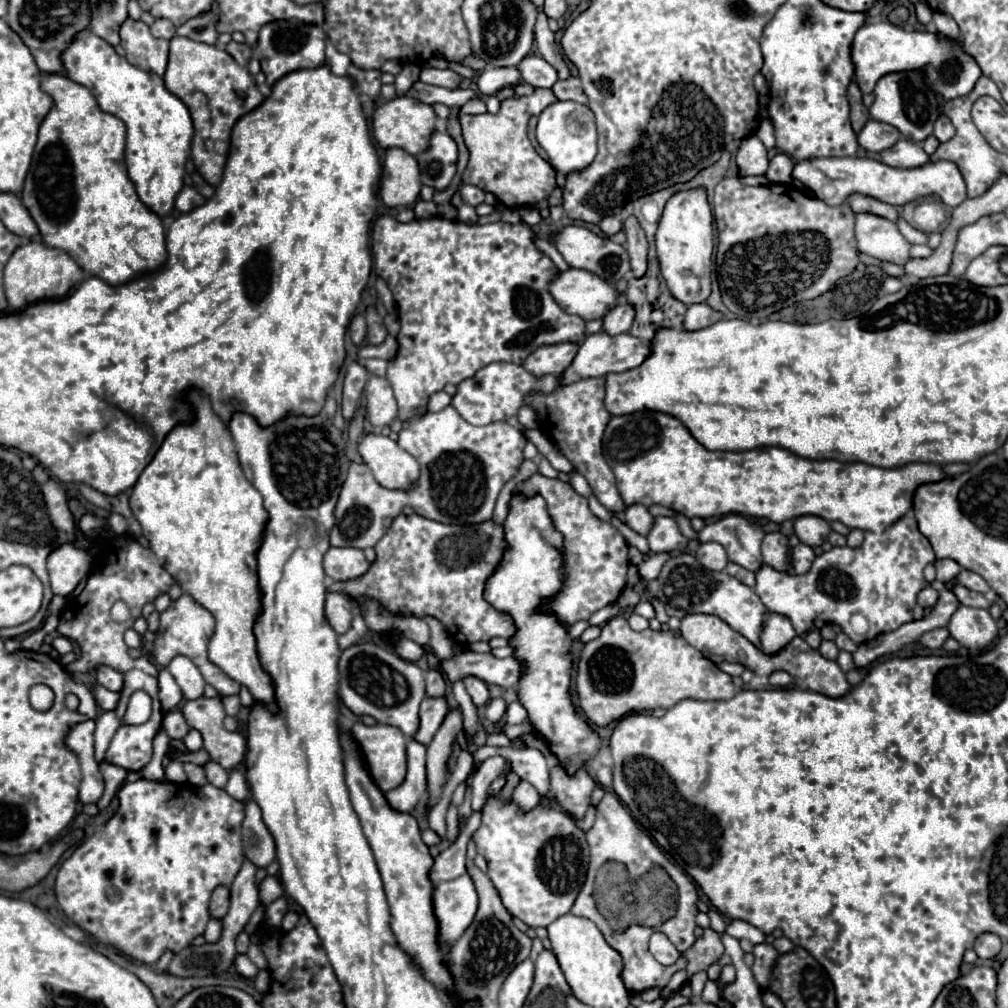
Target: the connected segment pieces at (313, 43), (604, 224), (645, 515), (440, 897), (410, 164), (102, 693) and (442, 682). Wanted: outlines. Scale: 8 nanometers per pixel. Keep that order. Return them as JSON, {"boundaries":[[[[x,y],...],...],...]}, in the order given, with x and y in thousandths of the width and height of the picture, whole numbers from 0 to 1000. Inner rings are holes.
{"boundaries":[[[[276,20],[276,22],[264,24],[258,30],[252,56],[258,60],[260,71],[264,73],[264,83],[272,85],[278,77],[282,77],[288,71],[319,65],[323,62],[321,48],[323,48],[323,32],[319,26],[300,24],[294,20]]],[[[609,214],[597,216],[597,220],[595,220],[593,224],[595,224],[595,228],[597,228],[599,232],[603,232],[603,234],[607,234],[607,232],[611,232],[611,230],[617,228],[617,220],[615,220],[613,216],[609,216]]],[[[627,500],[627,502],[621,502],[621,506],[619,506],[619,518],[621,518],[629,528],[641,532],[643,526],[645,526],[645,522],[647,522],[647,518],[649,518],[649,514],[647,514],[645,508],[641,506],[641,502],[637,502],[637,500]]],[[[464,867],[431,879],[431,907],[440,937],[448,937],[460,927],[472,909],[472,899],[474,887],[470,873]]],[[[387,147],[381,155],[377,196],[385,206],[409,204],[417,194],[417,167],[411,155],[399,147]]],[[[95,681],[93,687],[97,688],[97,698],[101,698],[101,704],[113,704],[113,702],[115,702],[117,692],[119,692],[117,687],[109,687],[109,685],[103,683],[103,681]]],[[[435,663],[423,665],[423,687],[425,690],[438,690],[442,685],[442,673]]]]}

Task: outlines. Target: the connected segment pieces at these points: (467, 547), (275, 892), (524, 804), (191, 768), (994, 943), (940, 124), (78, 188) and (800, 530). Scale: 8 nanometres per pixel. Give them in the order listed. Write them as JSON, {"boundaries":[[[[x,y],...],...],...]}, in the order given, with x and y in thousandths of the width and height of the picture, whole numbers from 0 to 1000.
{"boundaries":[[[[397,510],[381,534],[371,542],[373,546],[373,558],[367,562],[367,565],[357,571],[353,577],[333,577],[325,585],[327,587],[339,587],[343,591],[367,591],[371,595],[377,595],[377,599],[391,607],[391,609],[409,609],[409,611],[421,611],[427,609],[435,613],[440,623],[444,625],[446,633],[456,639],[470,639],[470,637],[486,637],[488,633],[500,631],[508,633],[512,631],[512,619],[504,609],[492,605],[490,601],[484,601],[480,593],[480,581],[484,573],[490,569],[496,554],[500,552],[500,546],[504,546],[504,540],[500,538],[500,520],[492,520],[490,516],[476,518],[476,520],[462,520],[462,522],[446,522],[438,520],[415,510],[401,512]]],[[[264,869],[262,875],[256,879],[256,883],[258,883],[258,893],[262,897],[268,897],[280,889],[280,879],[278,879],[274,869]]],[[[516,776],[508,788],[508,794],[514,801],[516,808],[522,808],[524,804],[530,804],[536,796],[536,788],[532,786],[532,782],[524,776]]],[[[183,758],[183,766],[187,770],[187,776],[190,780],[202,780],[204,778],[204,770],[202,770],[202,764],[194,758]]],[[[972,927],[966,937],[966,944],[974,952],[984,952],[992,944],[992,940],[994,940],[994,935],[988,927]]],[[[933,115],[931,119],[929,119],[929,123],[927,123],[927,135],[933,139],[933,141],[938,141],[938,139],[942,139],[944,135],[946,135],[946,125],[944,125],[944,121],[938,117],[938,115]]],[[[46,73],[40,85],[54,99],[54,103],[38,131],[30,171],[22,188],[22,200],[36,218],[46,244],[63,248],[81,268],[87,268],[109,284],[119,284],[139,272],[157,268],[167,254],[163,224],[161,216],[139,200],[135,187],[127,177],[123,161],[123,121],[107,111],[101,111],[91,91],[63,73]]],[[[794,512],[788,516],[788,528],[796,540],[810,544],[821,534],[823,520],[812,512]]]]}

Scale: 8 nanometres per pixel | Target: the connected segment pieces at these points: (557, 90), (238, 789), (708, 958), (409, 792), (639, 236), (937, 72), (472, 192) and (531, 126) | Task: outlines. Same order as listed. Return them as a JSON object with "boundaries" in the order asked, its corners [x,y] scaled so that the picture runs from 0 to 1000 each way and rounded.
{"boundaries":[[[[562,77],[562,79],[554,79],[550,85],[548,85],[548,91],[556,97],[556,99],[567,99],[567,101],[573,101],[573,103],[581,103],[583,97],[579,97],[579,91],[577,91],[577,83],[573,77]]],[[[235,763],[228,765],[226,778],[224,778],[222,784],[224,784],[230,792],[242,796],[242,794],[246,792],[246,776],[244,776],[242,768]]],[[[700,921],[698,923],[698,929],[694,929],[688,938],[685,942],[681,942],[677,948],[681,950],[683,958],[677,962],[677,964],[671,964],[667,968],[667,972],[663,974],[663,978],[659,980],[657,988],[661,988],[663,984],[671,982],[677,974],[681,974],[687,966],[694,964],[694,962],[700,962],[704,956],[708,956],[714,948],[718,946],[718,938],[714,935],[714,929],[706,923],[706,921]]],[[[411,732],[405,734],[405,768],[401,778],[383,786],[383,794],[391,804],[407,806],[419,788],[425,784],[425,770],[423,770],[423,740],[413,736]]],[[[623,216],[619,222],[623,240],[621,240],[621,248],[625,254],[625,264],[627,264],[627,272],[629,276],[637,276],[639,268],[643,266],[643,240],[639,234],[639,228],[633,224],[631,216]]],[[[869,22],[857,24],[845,44],[845,62],[849,65],[849,81],[857,93],[863,93],[869,81],[877,73],[885,71],[915,71],[917,83],[927,91],[933,93],[937,99],[944,99],[956,93],[962,93],[974,75],[972,65],[968,60],[958,54],[952,40],[937,38],[929,32],[915,32],[915,30],[897,30],[885,22]]],[[[458,183],[458,185],[456,185],[456,194],[458,194],[458,198],[460,198],[462,202],[466,202],[466,204],[470,204],[470,206],[480,200],[480,190],[478,190],[474,185]]],[[[529,115],[526,119],[525,119],[525,123],[524,123],[524,136],[528,142],[528,144],[531,146],[532,150],[534,151],[534,153],[536,153],[536,155],[538,155],[538,157],[540,157],[542,160],[544,159],[544,155],[543,154],[539,154],[539,148],[536,146],[536,144],[534,143],[534,140],[532,138],[532,125],[533,125],[533,121],[534,121],[534,116]]]]}

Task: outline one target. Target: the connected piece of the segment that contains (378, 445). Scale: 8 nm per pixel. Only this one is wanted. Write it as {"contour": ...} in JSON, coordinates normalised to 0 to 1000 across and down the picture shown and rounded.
{"contour":[[[363,429],[355,438],[355,448],[381,484],[405,484],[415,476],[417,462],[411,452],[399,446],[389,435]]]}

